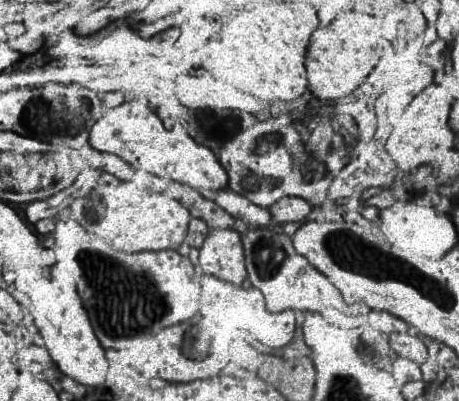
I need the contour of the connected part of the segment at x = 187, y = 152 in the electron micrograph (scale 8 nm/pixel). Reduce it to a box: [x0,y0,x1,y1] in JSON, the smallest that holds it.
[90,102,228,192]

